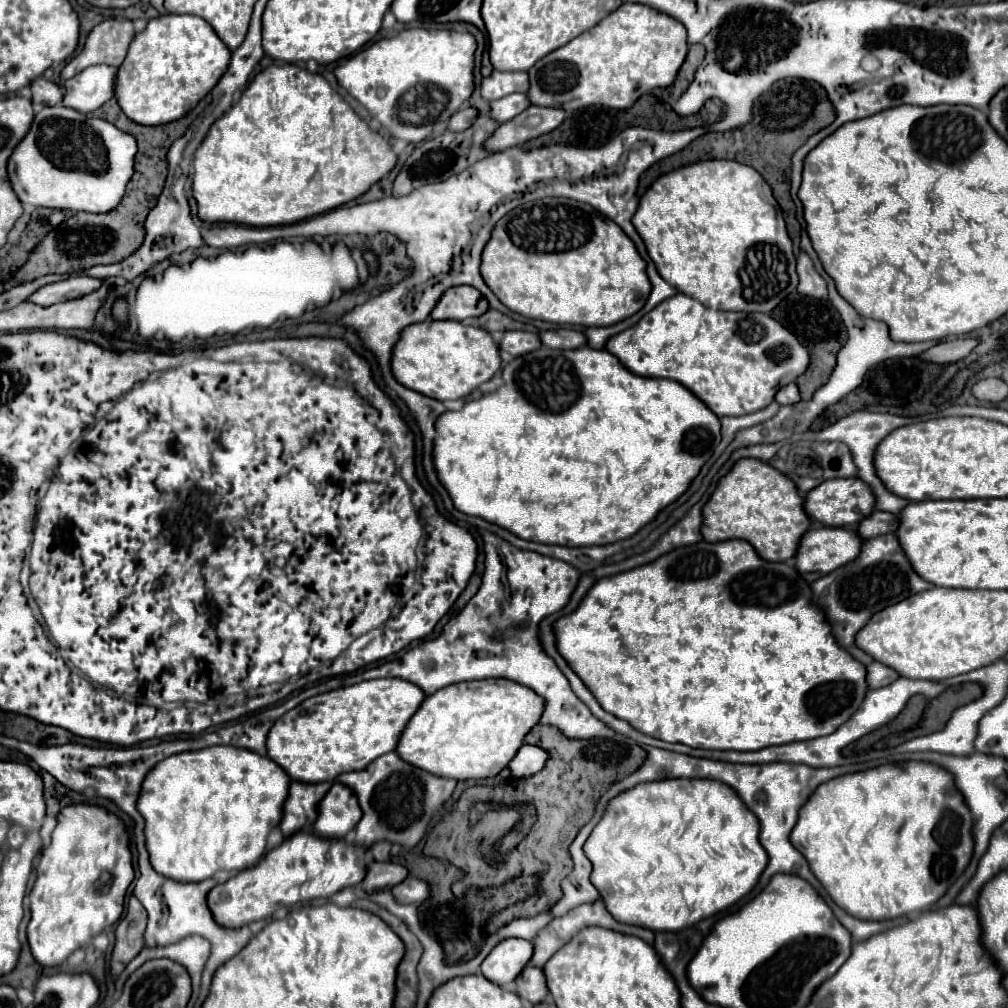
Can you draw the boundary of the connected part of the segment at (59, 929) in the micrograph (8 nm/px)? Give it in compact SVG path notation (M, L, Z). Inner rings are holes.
M89 804L63 808L57 816L53 840L49 848L43 850L41 862L37 866L37 882L29 894L31 922L27 926L27 938L35 962L41 966L59 966L77 948L87 946L93 936L113 926L123 914L125 892L133 882L133 876L129 838L125 834L123 822L115 814Z

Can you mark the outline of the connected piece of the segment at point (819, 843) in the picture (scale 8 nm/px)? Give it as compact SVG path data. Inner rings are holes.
M901 762L901 764L885 764L885 766L879 766L873 770L865 770L865 772L845 774L845 776L833 778L829 782L823 782L811 794L811 802L807 800L807 804L799 810L799 820L791 832L791 844L805 856L811 872L823 884L823 888L827 890L827 894L839 908L843 908L847 914L851 914L859 920L889 920L889 918L905 916L909 912L929 910L933 906L933 902L937 902L945 894L945 890L961 876L961 872L965 870L965 866L969 864L971 854L973 854L971 822L973 822L973 816L971 816L969 808L965 806L963 796L955 788L953 778L947 770L943 770L935 764L929 764L929 762Z

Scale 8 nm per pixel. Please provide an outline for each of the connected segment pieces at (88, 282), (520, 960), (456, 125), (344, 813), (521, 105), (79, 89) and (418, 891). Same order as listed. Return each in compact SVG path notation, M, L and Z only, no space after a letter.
M71 276L53 284L45 284L41 286L37 292L33 292L27 302L39 304L39 306L51 306L57 302L65 302L65 300L73 300L79 296L85 296L93 290L97 290L101 286L101 280L97 278L89 278L89 276Z
M507 938L501 940L493 952L481 962L481 972L487 980L505 986L517 978L523 966L529 962L533 952L533 944L523 938Z
M475 108L459 110L459 112L455 112L455 114L451 116L451 120L449 120L449 124L447 124L447 130L457 130L457 132L459 132L459 128L465 130L467 126L473 124L475 118L477 118L477 110L475 110Z
M335 782L319 804L319 816L313 828L317 836L327 836L327 840L341 840L349 830L357 826L359 820L361 808L357 804L355 792Z
M509 94L505 98L489 102L489 106L491 106L491 118L495 122L503 124L503 122L511 120L513 116L521 114L529 106L529 100L525 94Z
M99 64L89 66L71 80L65 80L63 106L75 108L81 114L97 110L101 104L113 98L113 82L117 68Z
M407 876L401 884L397 884L397 888L391 890L391 894L399 904L419 904L429 896L429 886L419 878Z

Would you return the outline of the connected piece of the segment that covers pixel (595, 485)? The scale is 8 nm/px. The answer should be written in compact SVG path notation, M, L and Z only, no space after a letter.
M547 346L537 348L535 352L517 356L501 368L503 384L495 392L487 392L475 400L467 400L461 410L445 412L435 422L435 440L433 440L433 464L437 470L439 482L449 492L453 506L469 516L479 516L491 524L497 524L519 538L543 544L559 546L595 546L609 544L633 536L639 528L651 522L661 508L675 502L699 474L701 466L713 454L713 448L719 444L719 418L711 416L699 398L689 392L685 386L673 380L663 378L641 378L629 372L619 364L619 360L607 350L595 350L589 346L573 350L551 350Z

